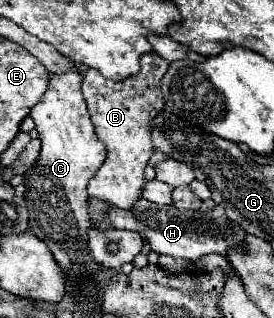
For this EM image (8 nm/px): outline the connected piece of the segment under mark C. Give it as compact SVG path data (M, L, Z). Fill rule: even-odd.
M72 67L60 75L50 75L46 93L30 111L30 117L36 123L36 131L40 133L42 151L34 167L24 173L24 199L30 213L32 233L48 245L54 259L66 273L86 277L92 275L96 267L100 267L88 253L86 245L86 233L92 229L90 217L86 213L86 183L104 163L106 147L94 133L94 123L88 115L88 107L80 91L80 81L82 73L78 67Z

